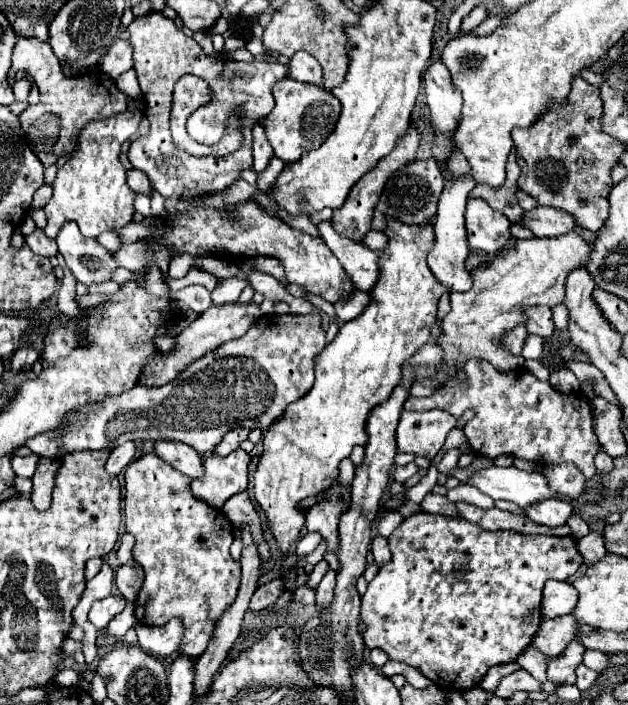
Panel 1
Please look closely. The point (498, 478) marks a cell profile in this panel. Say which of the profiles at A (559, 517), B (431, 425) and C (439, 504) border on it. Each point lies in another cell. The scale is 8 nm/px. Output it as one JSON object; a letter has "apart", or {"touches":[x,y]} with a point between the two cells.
{"A":{"touches":[547,498]},"B":"apart","C":"apart"}

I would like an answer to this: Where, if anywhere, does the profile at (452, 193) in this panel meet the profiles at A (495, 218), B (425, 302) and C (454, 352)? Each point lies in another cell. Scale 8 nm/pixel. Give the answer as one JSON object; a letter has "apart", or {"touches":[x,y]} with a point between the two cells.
{"A":{"touches":[464,225]},"B":{"touches":[427,261]},"C":{"touches":[466,290]}}

